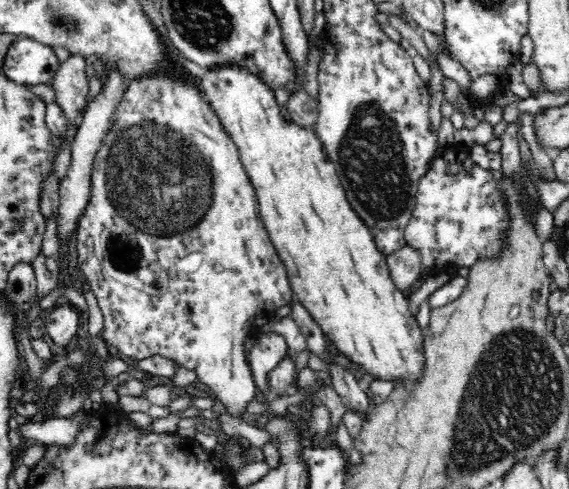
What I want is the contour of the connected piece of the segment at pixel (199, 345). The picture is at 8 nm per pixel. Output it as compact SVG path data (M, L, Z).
M147 76L131 82L125 89L114 113L112 129L107 132L103 145L97 151L91 167L91 196L83 215L78 219L77 241L78 268L88 279L98 305L103 313L102 337L107 345L114 345L133 360L162 355L180 366L195 371L197 379L208 385L215 398L224 406L230 417L242 419L257 391L251 368L247 364L245 343L250 329L269 323L277 315L277 309L294 300L290 280L275 246L270 240L259 213L259 204L247 172L241 163L235 142L225 131L219 116L209 108L204 92L193 82L169 76Z

